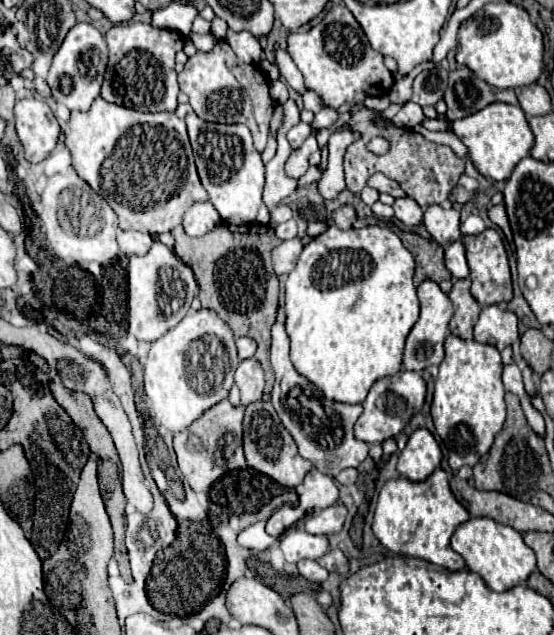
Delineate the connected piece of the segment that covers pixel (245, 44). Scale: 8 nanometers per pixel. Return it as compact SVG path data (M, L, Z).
M227 30L227 38L229 46L233 48L233 52L237 54L239 60L247 62L247 64L259 64L261 60L261 46L259 40L253 38L253 34L249 34L247 30L235 32L235 30Z

